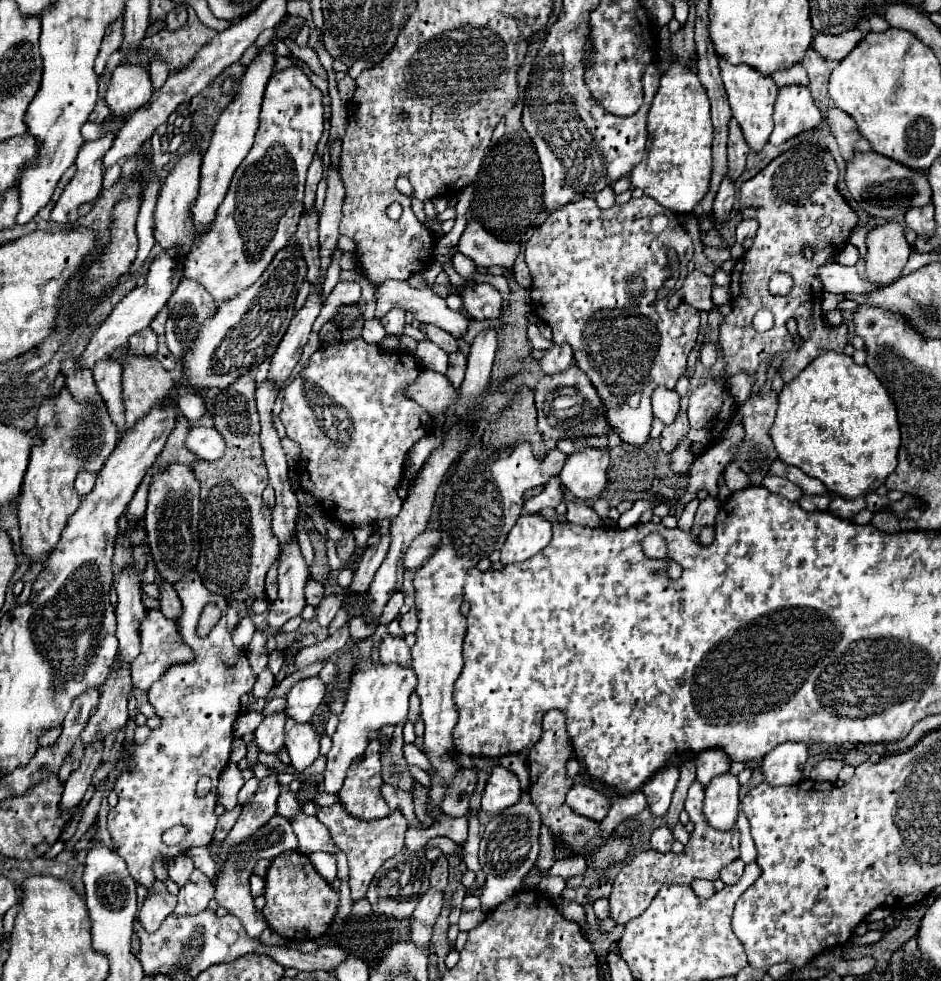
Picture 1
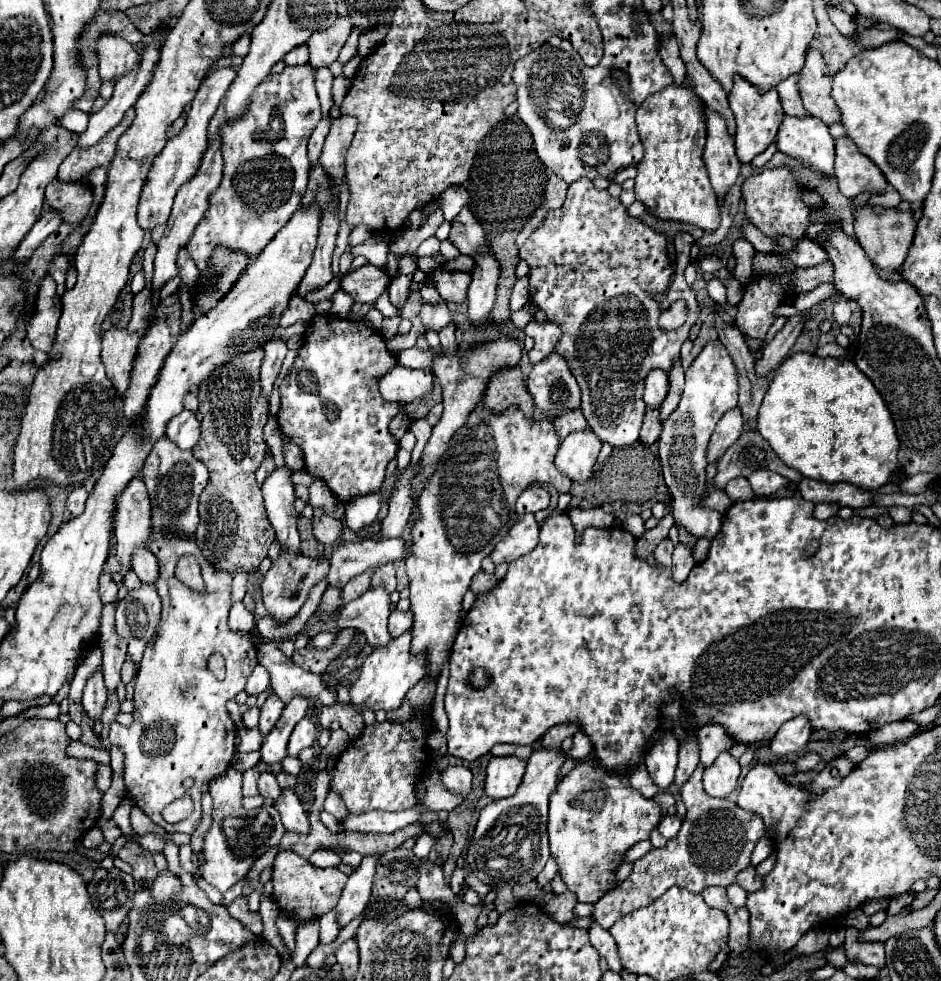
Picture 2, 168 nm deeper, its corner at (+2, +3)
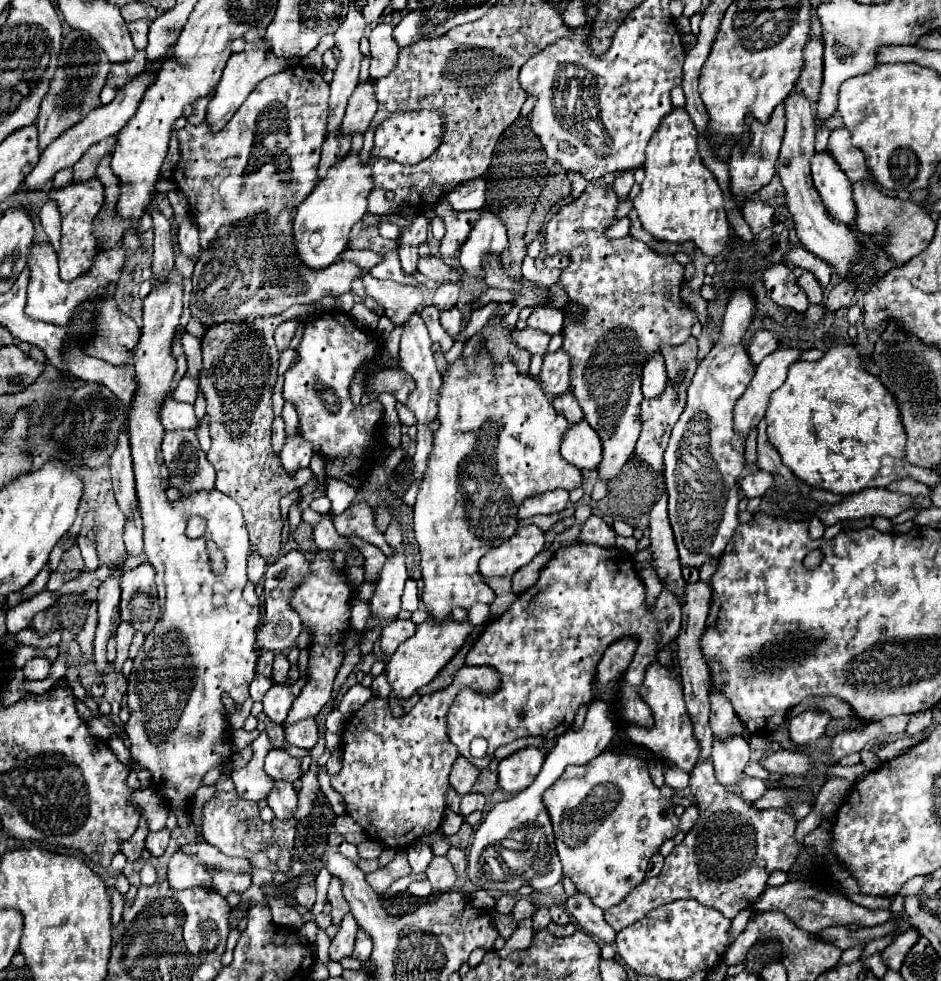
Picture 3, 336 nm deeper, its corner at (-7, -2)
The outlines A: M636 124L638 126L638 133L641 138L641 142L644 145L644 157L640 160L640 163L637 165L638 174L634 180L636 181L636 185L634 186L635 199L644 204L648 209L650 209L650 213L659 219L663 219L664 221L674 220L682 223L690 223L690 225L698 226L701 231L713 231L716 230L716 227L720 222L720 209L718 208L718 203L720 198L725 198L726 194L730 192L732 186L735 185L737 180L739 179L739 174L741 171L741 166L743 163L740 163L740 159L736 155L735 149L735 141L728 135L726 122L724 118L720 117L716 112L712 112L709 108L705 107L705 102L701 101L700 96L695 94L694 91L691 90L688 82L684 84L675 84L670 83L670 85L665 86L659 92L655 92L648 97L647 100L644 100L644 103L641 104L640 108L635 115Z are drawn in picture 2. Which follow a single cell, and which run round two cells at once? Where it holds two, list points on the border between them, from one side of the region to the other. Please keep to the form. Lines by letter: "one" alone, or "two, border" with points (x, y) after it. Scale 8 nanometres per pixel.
A: two, border (705, 107), (706, 136), (702, 158), (707, 169), (708, 181), (718, 199)

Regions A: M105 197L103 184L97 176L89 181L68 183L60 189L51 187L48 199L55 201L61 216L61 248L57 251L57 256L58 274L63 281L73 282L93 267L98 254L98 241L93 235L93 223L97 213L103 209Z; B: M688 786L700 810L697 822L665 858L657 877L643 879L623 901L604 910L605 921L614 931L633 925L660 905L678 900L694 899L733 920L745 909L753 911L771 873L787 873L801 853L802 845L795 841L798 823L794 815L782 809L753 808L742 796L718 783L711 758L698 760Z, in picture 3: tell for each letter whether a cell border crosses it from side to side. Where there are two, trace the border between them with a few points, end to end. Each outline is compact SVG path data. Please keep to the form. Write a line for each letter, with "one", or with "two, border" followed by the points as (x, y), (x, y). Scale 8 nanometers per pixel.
A: one
B: one

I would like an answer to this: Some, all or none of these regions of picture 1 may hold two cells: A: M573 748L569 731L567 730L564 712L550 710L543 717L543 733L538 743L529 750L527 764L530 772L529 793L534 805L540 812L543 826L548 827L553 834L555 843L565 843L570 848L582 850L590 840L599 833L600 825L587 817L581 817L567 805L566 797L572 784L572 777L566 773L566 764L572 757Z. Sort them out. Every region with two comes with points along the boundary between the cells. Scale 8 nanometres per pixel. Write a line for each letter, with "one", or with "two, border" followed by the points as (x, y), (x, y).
A: one

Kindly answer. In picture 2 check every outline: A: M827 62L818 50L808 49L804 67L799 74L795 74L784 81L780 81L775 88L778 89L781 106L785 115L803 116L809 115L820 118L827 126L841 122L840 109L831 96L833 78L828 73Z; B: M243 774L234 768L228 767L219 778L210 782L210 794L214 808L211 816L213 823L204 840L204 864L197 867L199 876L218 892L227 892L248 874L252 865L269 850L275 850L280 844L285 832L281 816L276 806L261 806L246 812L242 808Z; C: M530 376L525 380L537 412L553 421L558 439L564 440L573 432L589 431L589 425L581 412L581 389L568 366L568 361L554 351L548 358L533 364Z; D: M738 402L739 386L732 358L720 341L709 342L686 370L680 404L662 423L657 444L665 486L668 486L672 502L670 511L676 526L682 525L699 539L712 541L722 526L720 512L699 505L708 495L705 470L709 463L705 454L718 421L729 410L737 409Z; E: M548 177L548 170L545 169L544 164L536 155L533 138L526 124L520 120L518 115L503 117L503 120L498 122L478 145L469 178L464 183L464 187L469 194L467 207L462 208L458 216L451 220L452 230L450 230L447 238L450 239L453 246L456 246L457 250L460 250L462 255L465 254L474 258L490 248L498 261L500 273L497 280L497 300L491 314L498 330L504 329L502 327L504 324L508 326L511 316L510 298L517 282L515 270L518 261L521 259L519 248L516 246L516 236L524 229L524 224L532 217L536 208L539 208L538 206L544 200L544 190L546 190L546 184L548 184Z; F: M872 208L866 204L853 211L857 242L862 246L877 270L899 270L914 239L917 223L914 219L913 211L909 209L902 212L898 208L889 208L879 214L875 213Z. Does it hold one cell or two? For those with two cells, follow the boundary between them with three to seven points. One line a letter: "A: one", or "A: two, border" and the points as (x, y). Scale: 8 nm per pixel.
A: two, border (799, 73), (799, 95), (807, 114)
B: one
C: two, border (579, 410), (567, 410), (552, 420)
D: one
E: two, border (466, 207), (482, 227), (489, 247)
F: one

